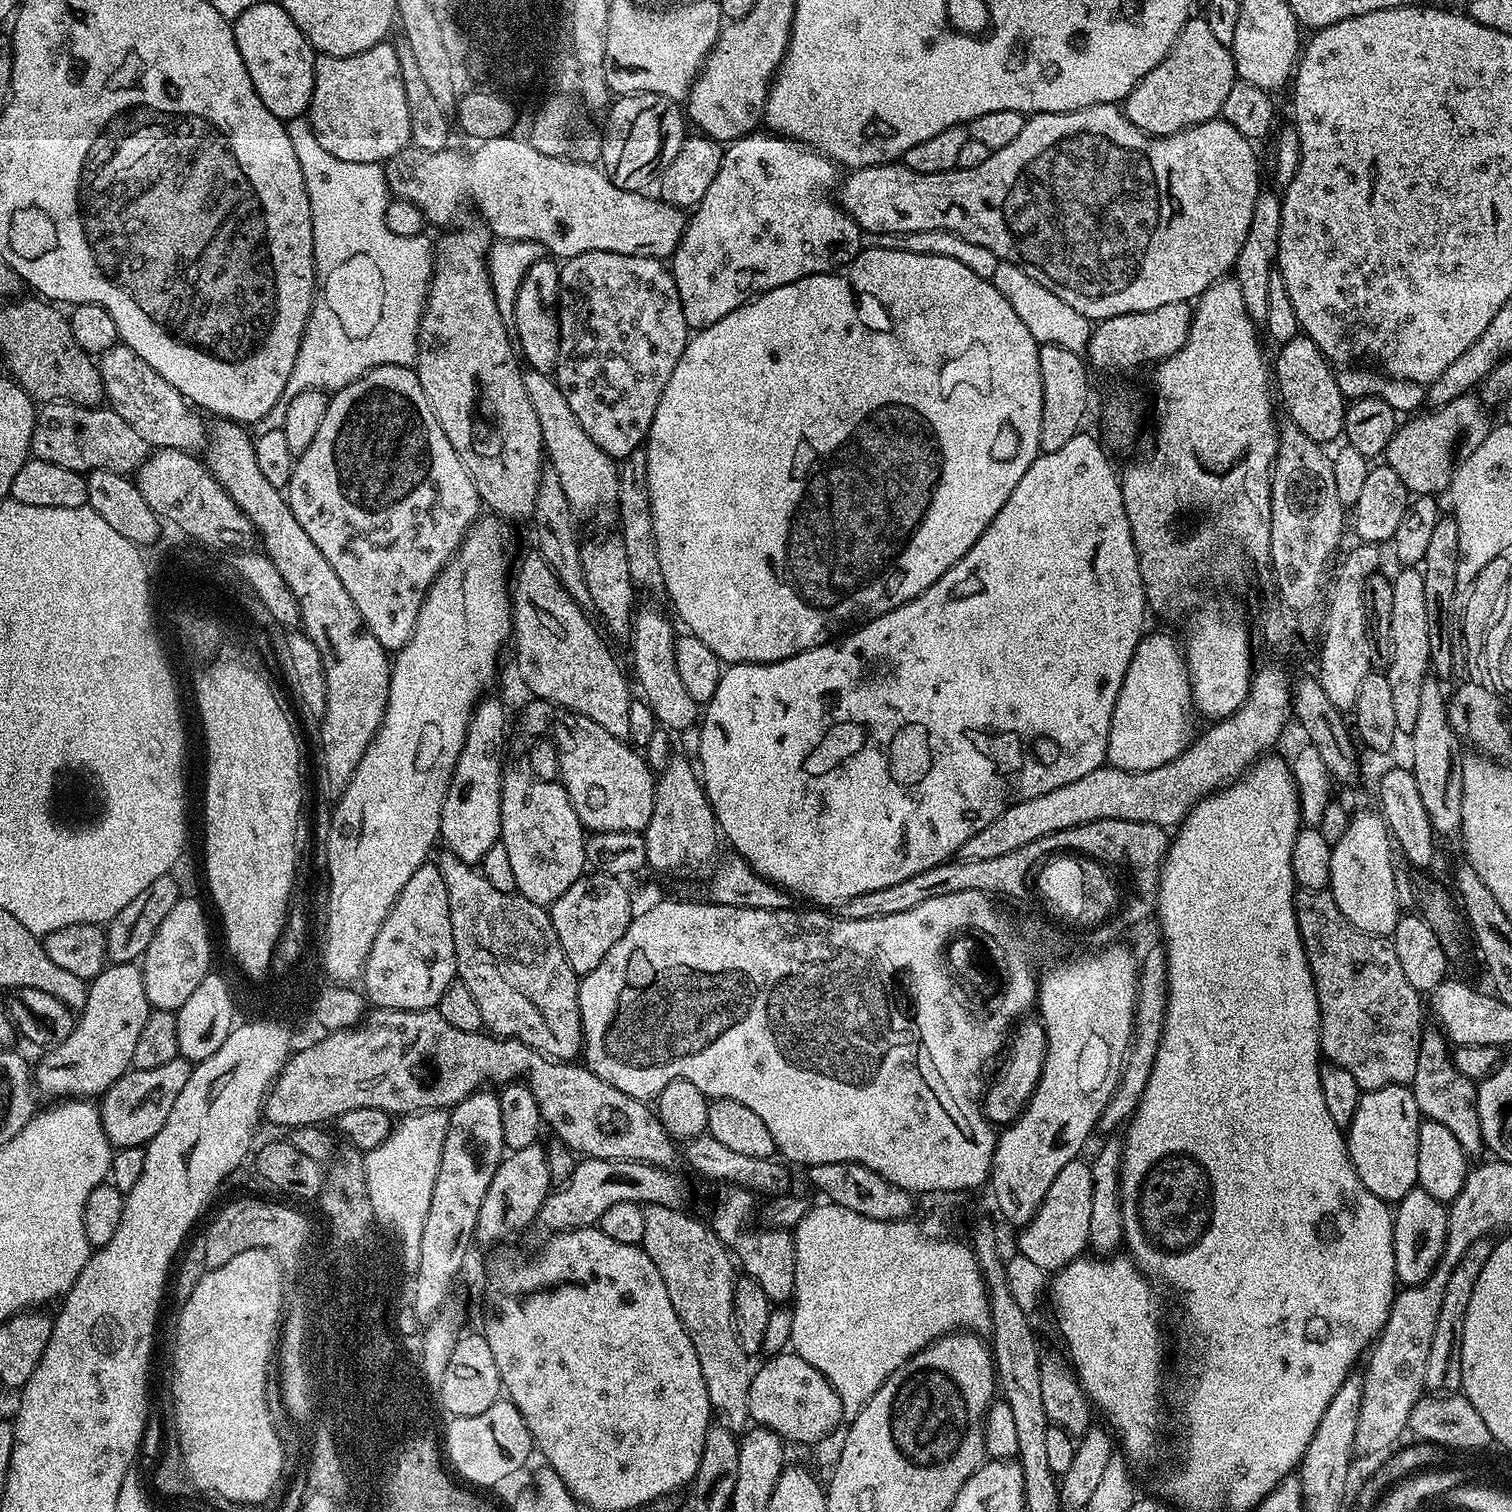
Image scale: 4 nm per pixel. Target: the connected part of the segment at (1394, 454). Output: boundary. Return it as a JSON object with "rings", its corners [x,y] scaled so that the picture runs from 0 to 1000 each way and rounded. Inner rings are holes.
{"rings":[[[974,261],[962,262],[958,267],[948,269],[944,271],[947,272],[942,275],[935,274],[932,280],[927,280],[924,282],[922,290],[919,290],[917,295],[915,304],[919,311],[922,311],[925,316],[927,316],[932,326],[937,328],[950,328],[954,323],[956,325],[960,321],[963,308],[966,304],[966,296],[968,296],[969,300],[972,300],[980,295],[983,287],[987,285],[988,280],[987,278],[984,278],[983,274],[979,271],[979,265],[976,265],[975,263]]]}

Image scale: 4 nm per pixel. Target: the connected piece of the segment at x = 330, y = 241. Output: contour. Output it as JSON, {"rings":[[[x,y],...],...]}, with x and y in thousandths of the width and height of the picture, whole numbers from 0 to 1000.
{"rings":[[[203,76],[196,77],[194,79],[190,80],[192,94],[194,96],[194,103],[197,104],[197,110],[200,110],[200,118],[202,120],[202,128],[205,131],[205,142],[206,142],[206,149],[208,149],[208,173],[209,174],[209,190],[210,195],[209,200],[206,202],[206,209],[204,212],[204,215],[200,224],[200,229],[197,229],[197,237],[194,238],[194,245],[192,245],[192,253],[189,253],[189,258],[187,258],[187,263],[181,266],[179,274],[176,274],[168,281],[169,288],[177,287],[179,284],[187,283],[189,279],[189,271],[197,261],[204,259],[208,257],[219,261],[225,257],[228,257],[231,253],[234,253],[237,249],[241,249],[246,243],[250,242],[266,242],[267,243],[274,241],[275,240],[275,224],[278,218],[278,211],[280,207],[280,200],[283,196],[283,187],[286,185],[286,176],[287,174],[287,161],[282,159],[282,155],[278,155],[266,157],[255,149],[255,136],[258,132],[258,116],[252,109],[243,108],[242,107],[226,107],[226,104],[221,104],[221,102],[217,101],[215,98],[210,95],[210,91],[208,89],[208,83],[204,80]]]}

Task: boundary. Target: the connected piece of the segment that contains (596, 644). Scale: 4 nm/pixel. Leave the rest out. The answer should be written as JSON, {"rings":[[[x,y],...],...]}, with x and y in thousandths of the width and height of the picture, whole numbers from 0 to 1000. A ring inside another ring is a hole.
{"rings":[[[356,366],[351,367],[345,372],[342,378],[341,376],[340,388],[338,390],[341,442],[344,444],[345,451],[354,460],[353,461],[390,475],[396,478],[396,480],[398,480],[401,485],[406,485],[406,488],[415,490],[419,458],[415,456],[415,450],[413,448],[409,438],[405,435],[405,431],[402,429],[403,424],[397,421],[397,416],[394,416],[389,411],[389,407],[386,405],[388,404],[384,399],[380,398],[380,396],[374,393],[372,385],[369,385],[366,377],[364,377],[360,370]]]}

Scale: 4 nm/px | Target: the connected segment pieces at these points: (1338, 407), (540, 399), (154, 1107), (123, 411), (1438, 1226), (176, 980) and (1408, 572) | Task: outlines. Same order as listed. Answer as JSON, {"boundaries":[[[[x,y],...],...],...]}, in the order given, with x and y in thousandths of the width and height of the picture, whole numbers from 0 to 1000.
{"boundaries":[[[[862,221],[846,228],[845,232],[844,238],[843,235],[843,257],[846,267],[847,265],[852,272],[851,277],[874,295],[878,295],[880,291],[886,292],[889,284],[890,263],[885,255],[882,241],[873,233],[872,229],[869,229],[867,224]]],[[[351,245],[347,246],[348,261],[351,261],[351,269],[353,269],[353,274],[356,274],[356,282],[358,282],[358,290],[364,309],[369,313],[372,319],[372,324],[374,324],[374,329],[382,342],[397,341],[408,335],[409,316],[410,311],[408,305],[398,298],[388,284],[385,284],[385,279],[380,276],[380,271],[374,267],[372,258],[368,255],[365,249]]],[[[121,700],[110,702],[110,705],[104,706],[91,706],[82,710],[68,723],[65,728],[66,740],[69,742],[69,749],[75,760],[92,759],[107,747],[112,734],[115,734],[115,728],[120,724],[120,718],[126,713],[128,704]]],[[[77,226],[73,231],[67,233],[65,238],[65,243],[71,267],[76,270],[79,275],[83,276],[83,279],[86,279],[86,282],[89,282],[89,284],[91,284],[91,288],[101,297],[117,296],[121,299],[130,300],[136,296],[136,280],[135,283],[134,279],[132,278],[133,273],[128,271],[128,268],[122,265],[121,261],[115,258],[115,255],[112,255],[112,253],[110,253],[110,250],[107,250],[104,245],[102,245],[102,242],[94,239],[94,237],[89,234],[89,231],[84,230],[81,226]]],[[[937,784],[931,788],[923,797],[921,806],[922,821],[922,837],[923,846],[927,850],[939,849],[950,839],[955,829],[955,819],[958,813],[958,799],[949,794],[941,786]]],[[[120,594],[107,607],[107,612],[102,618],[99,626],[97,626],[93,638],[93,644],[97,652],[97,660],[101,667],[106,669],[116,669],[128,655],[131,649],[137,646],[140,635],[140,619],[138,617],[138,608],[135,601],[130,595]]],[[[929,374],[925,378],[924,381],[920,382],[922,390],[922,399],[919,401],[921,435],[918,436],[917,446],[919,451],[923,483],[926,485],[933,485],[938,476],[938,457],[942,448],[946,446],[946,421],[940,376]]]]}

